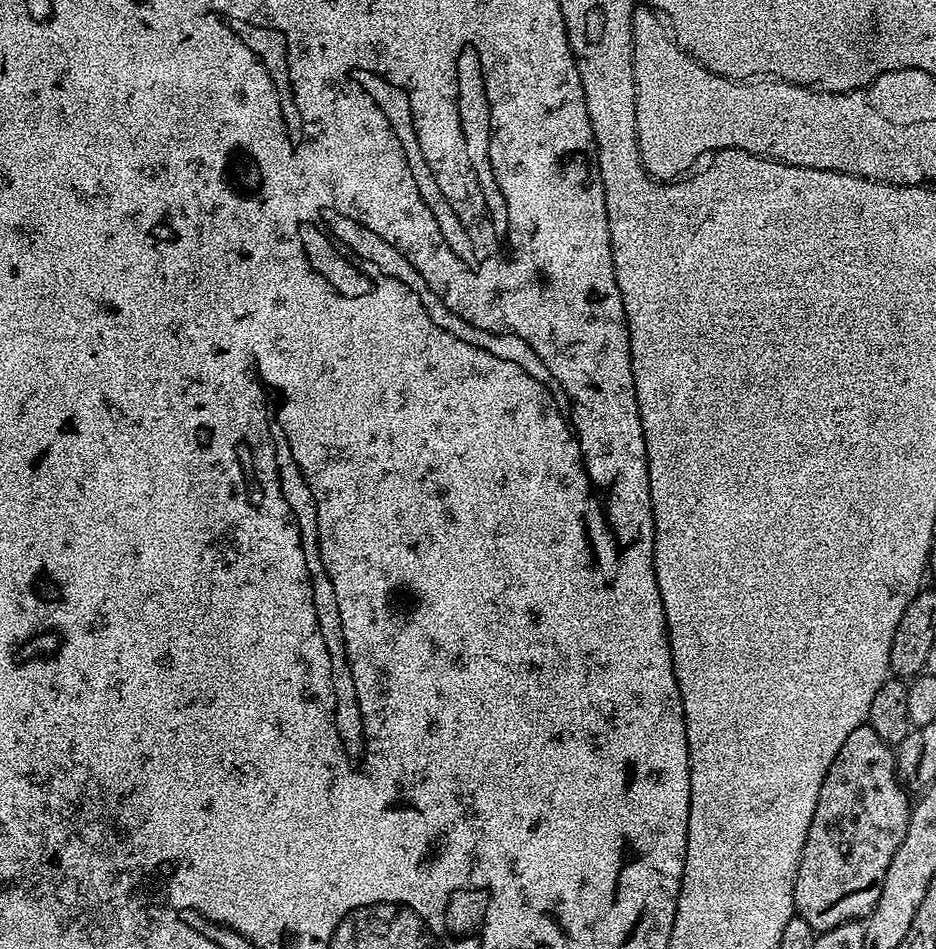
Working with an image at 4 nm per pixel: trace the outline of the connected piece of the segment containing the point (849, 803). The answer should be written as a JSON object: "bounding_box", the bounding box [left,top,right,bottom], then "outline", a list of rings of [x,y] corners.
{"bounding_box":[794,723,912,933],"outline":[[[867,723],[858,726],[858,730],[854,730],[846,742],[842,742],[838,758],[834,758],[828,767],[818,794],[818,806],[814,806],[814,818],[802,846],[794,882],[795,915],[810,922],[817,933],[829,932],[839,924],[863,921],[874,910],[882,894],[882,882],[886,878],[890,858],[894,858],[898,846],[902,846],[902,838],[906,838],[906,826],[912,813],[912,804],[907,795],[909,793],[896,776],[893,745],[882,742],[882,738],[878,738]]]}

